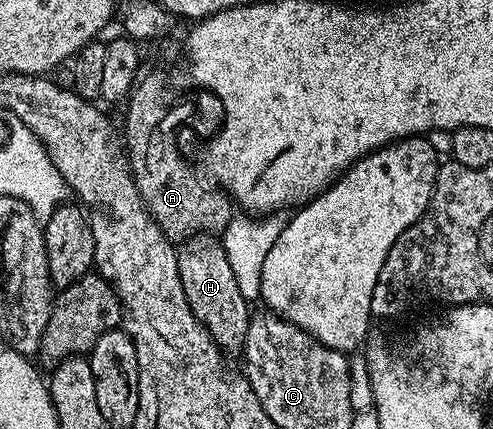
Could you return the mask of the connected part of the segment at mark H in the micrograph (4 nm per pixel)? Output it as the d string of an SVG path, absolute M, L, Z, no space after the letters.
M213 235L191 237L177 249L177 262L179 263L179 279L183 283L183 295L187 295L187 303L191 307L195 319L199 323L203 323L203 327L213 336L215 343L222 351L229 355L240 354L245 344L251 310L249 310L248 303L245 302L246 290L240 289L235 281L235 274L231 271L225 246Z

